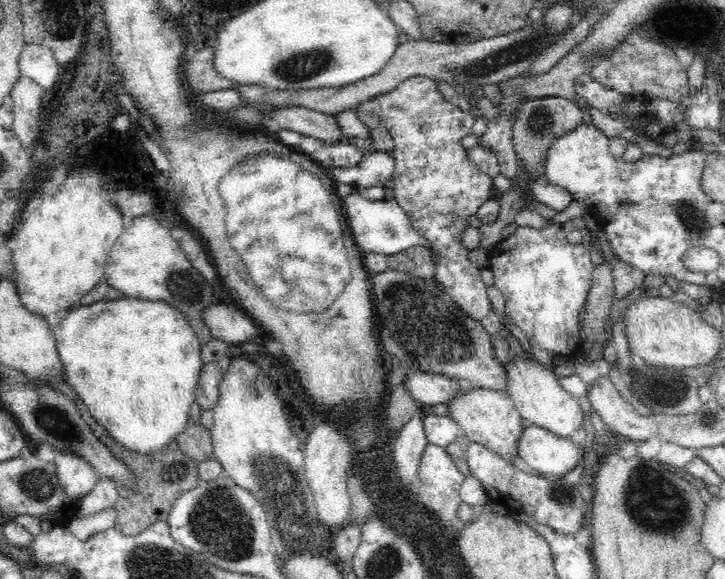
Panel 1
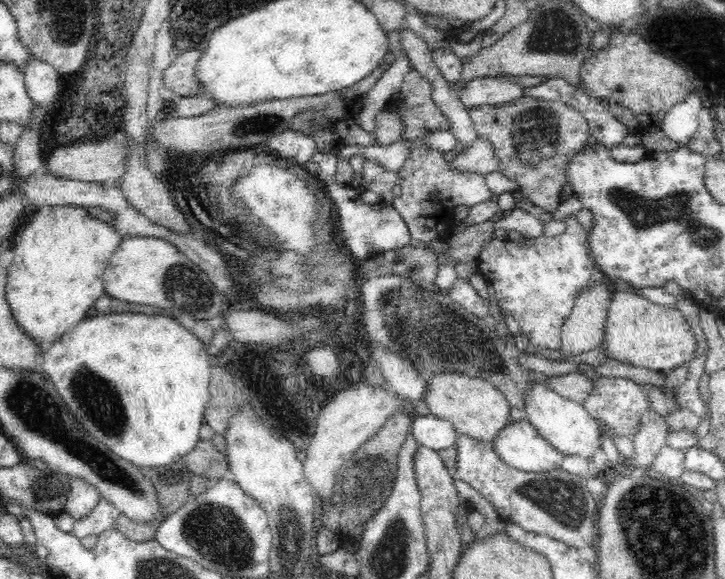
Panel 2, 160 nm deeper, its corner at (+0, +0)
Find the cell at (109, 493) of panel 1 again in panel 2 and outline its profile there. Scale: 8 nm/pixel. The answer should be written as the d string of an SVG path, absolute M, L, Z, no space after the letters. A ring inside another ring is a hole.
M101 498L98 505L86 517L75 522L71 534L78 539L89 536L95 540L102 532L115 529L114 524L119 516L120 513L116 511L114 505Z

